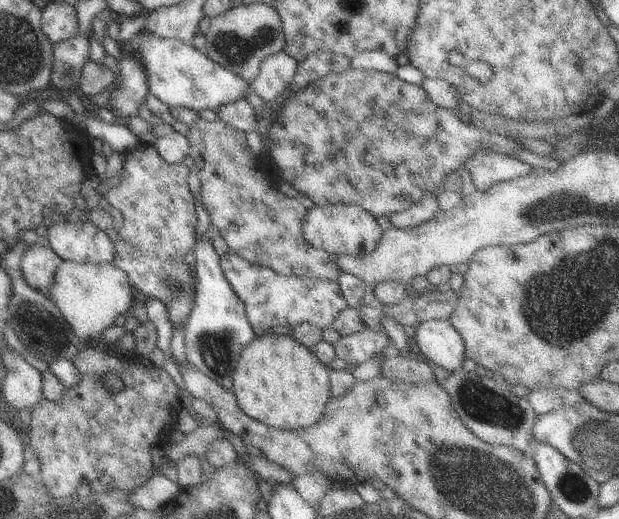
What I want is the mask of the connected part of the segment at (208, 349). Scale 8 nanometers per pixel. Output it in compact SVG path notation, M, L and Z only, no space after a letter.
M205 235L195 239L192 246L195 256L195 298L183 328L185 354L186 360L199 372L232 392L234 372L243 348L247 348L257 336L247 318L245 304L239 300L239 296L223 274L221 255L213 246L213 240Z

